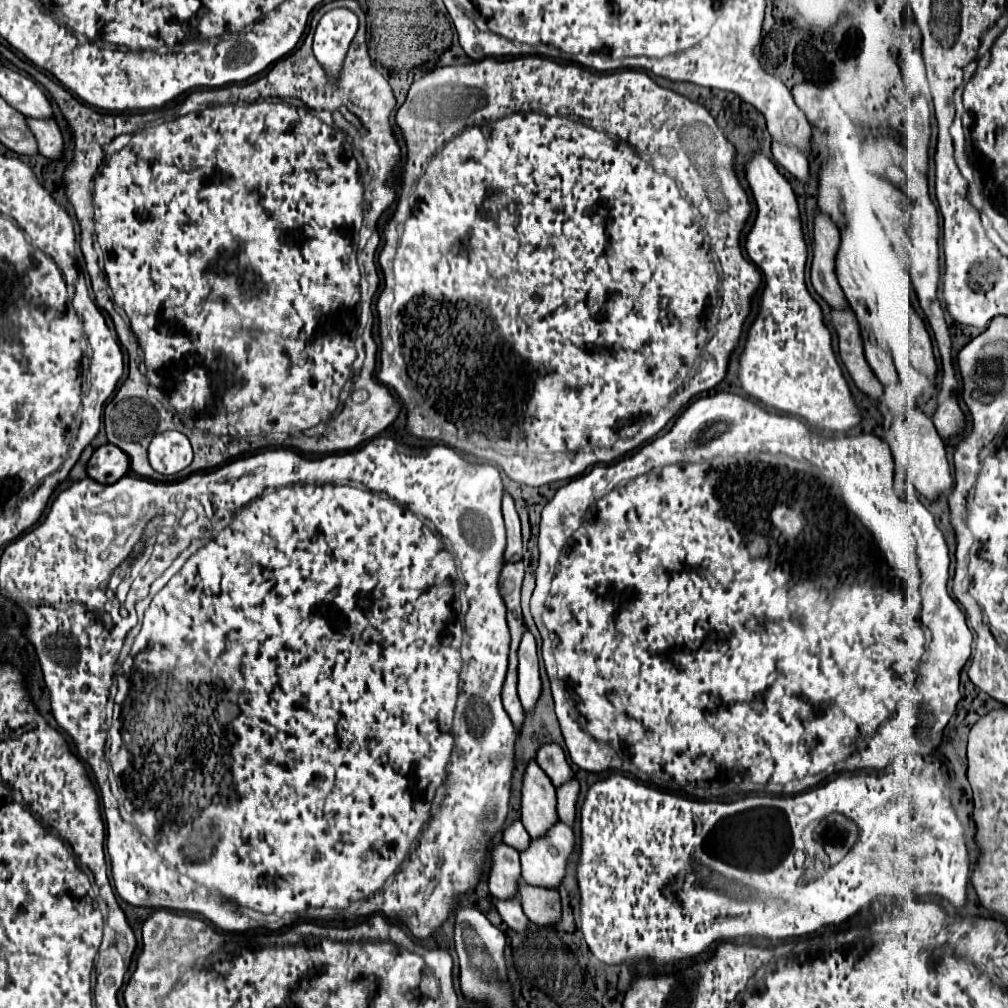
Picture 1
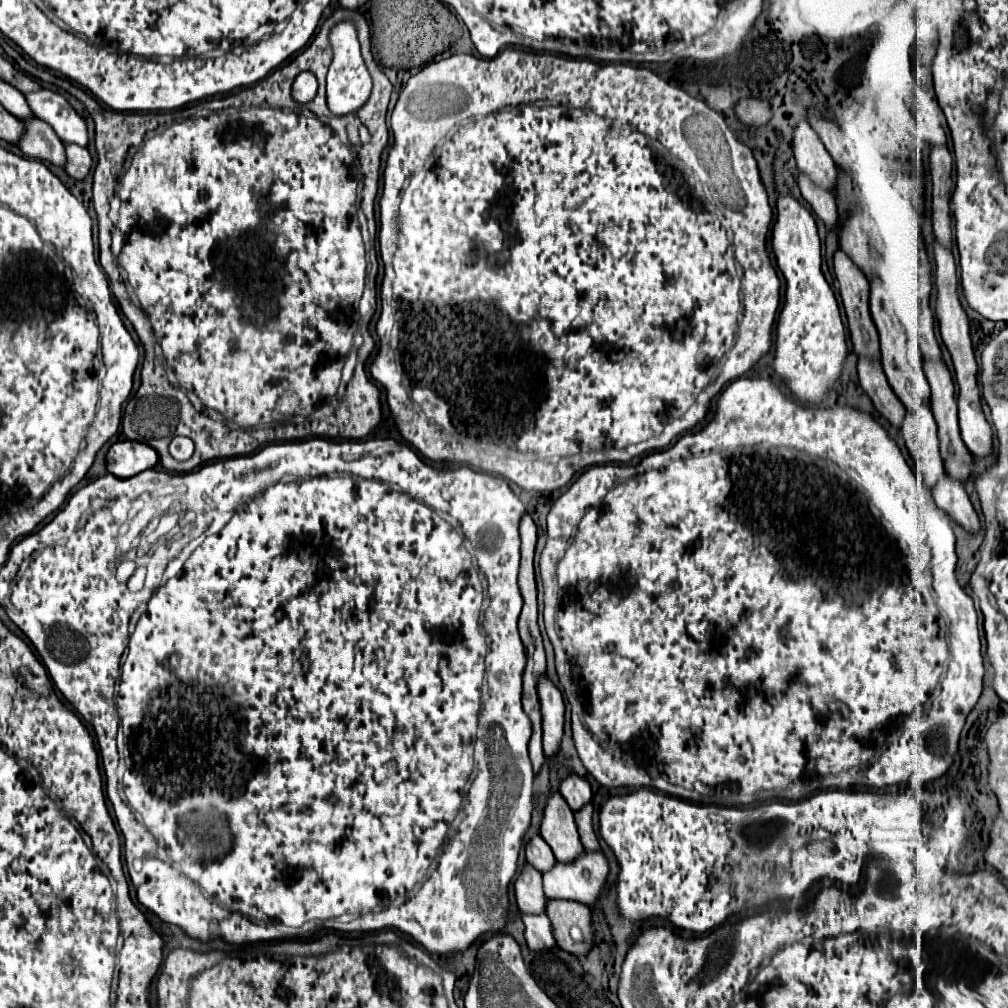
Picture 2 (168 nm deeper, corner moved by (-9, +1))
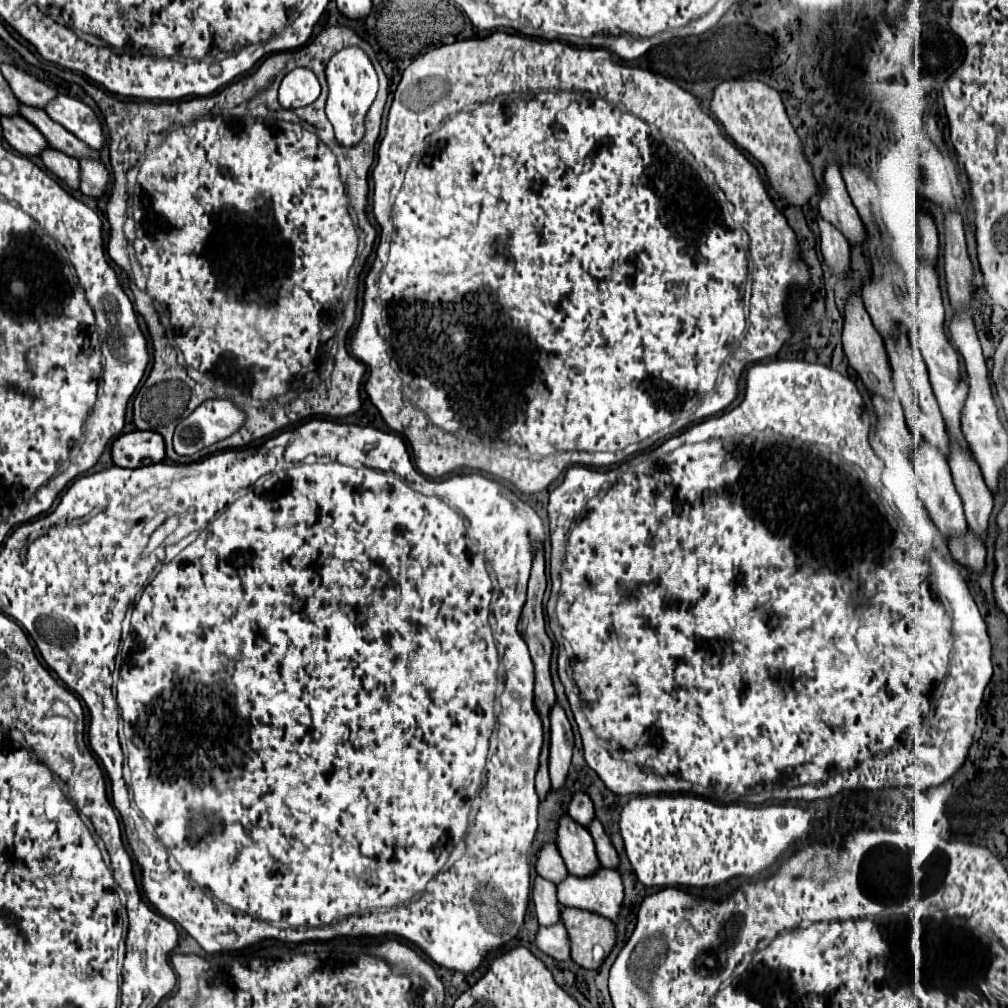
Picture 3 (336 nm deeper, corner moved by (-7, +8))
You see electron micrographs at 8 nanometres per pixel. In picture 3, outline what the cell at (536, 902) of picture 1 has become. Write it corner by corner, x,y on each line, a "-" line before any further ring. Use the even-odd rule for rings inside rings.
574,908
562,910
562,922
572,942
572,960
586,970
598,968
592,960
592,946
600,944
606,950
606,954
610,954
610,950
616,944
614,924
604,916

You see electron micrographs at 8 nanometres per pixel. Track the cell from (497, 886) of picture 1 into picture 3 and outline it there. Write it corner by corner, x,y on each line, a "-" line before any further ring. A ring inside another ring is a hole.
536,878
532,888
532,900
536,906
536,916
540,926
554,926
562,920
560,902
556,898
556,886
544,878

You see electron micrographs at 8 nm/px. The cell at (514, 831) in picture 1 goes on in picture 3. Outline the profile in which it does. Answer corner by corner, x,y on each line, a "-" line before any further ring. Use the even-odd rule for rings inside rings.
546,844
540,854
538,854
538,862
536,862
536,870
542,878
558,884
562,882
562,878
566,878
568,870
566,864
558,852
558,848
554,844

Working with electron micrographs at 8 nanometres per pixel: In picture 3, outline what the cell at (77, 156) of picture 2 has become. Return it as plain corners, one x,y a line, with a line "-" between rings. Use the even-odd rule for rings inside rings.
80,160
80,168
82,168
82,182
80,182
82,194
100,198
110,182
108,170
96,160

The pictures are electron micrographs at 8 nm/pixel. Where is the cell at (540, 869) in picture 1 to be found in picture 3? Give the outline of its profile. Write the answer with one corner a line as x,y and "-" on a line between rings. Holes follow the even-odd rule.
600,868
588,878
568,876
558,884
558,900
566,908
586,910
616,922
624,902
622,878
608,868

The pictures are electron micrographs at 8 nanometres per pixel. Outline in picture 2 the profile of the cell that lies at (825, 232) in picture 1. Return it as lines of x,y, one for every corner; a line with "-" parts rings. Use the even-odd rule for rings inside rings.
836,249
836,253
834,253
834,275
836,275
838,291
840,291
844,309
846,309
850,339
852,339
852,345
854,345
856,355
860,355
860,357
866,357
866,355
878,357
880,355
880,349
878,349
878,333
876,333
874,321
872,321
870,311
868,311
868,291
870,289
868,289
866,275
854,265
854,261
842,249

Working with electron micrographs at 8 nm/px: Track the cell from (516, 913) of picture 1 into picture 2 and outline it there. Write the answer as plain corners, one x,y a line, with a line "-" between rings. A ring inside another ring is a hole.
546,913
542,915
522,915
524,921
524,937
526,943
532,951
542,951
542,949
552,949
556,945
550,921

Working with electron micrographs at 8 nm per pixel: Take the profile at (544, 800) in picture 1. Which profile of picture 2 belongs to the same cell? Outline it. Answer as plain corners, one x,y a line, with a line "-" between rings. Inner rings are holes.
558,791
550,793
546,801
544,817
540,823
540,837
550,845
558,861
572,861
584,849
578,839
572,809
568,809
568,803

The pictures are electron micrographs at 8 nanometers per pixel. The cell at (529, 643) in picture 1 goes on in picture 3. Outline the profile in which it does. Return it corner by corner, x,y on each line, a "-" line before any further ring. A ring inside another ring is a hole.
556,704
550,712
550,778
554,792
560,790
566,782
568,770
572,766
572,748
574,748
572,726
562,706

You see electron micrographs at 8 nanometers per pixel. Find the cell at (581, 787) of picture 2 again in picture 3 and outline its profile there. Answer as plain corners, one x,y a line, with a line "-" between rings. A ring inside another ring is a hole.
582,792
574,794
574,798
572,798
572,802
570,802
570,808
568,808
568,814
570,814
570,818
572,818
574,822
578,822
580,826
588,828
588,826
590,826
590,820
594,820
592,800
590,800
586,794
582,794

